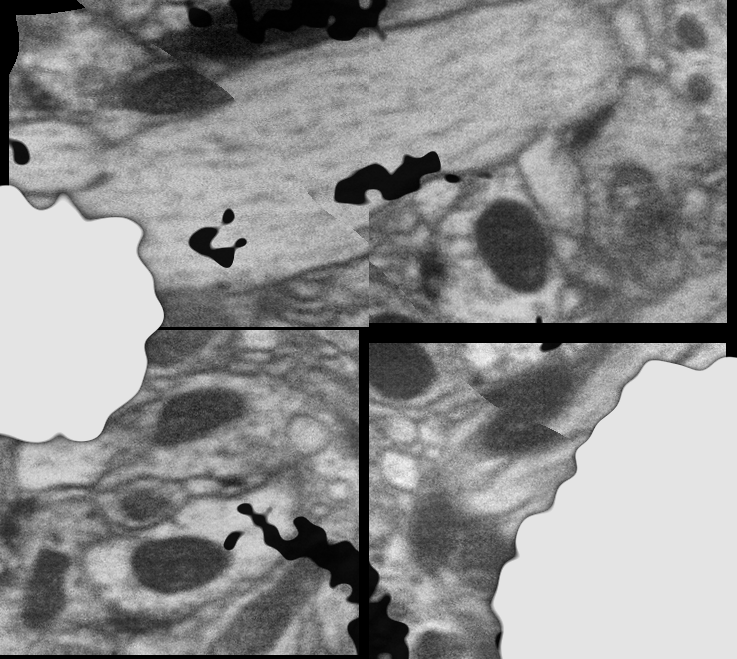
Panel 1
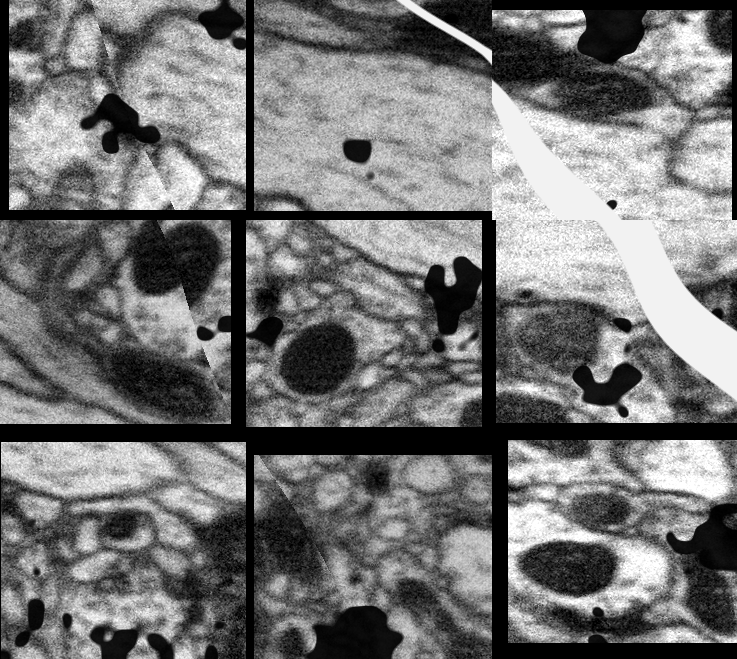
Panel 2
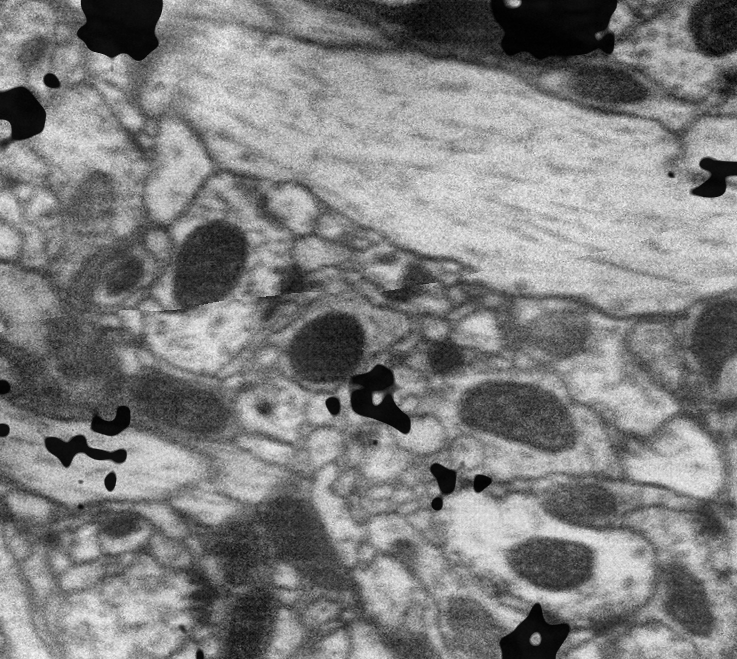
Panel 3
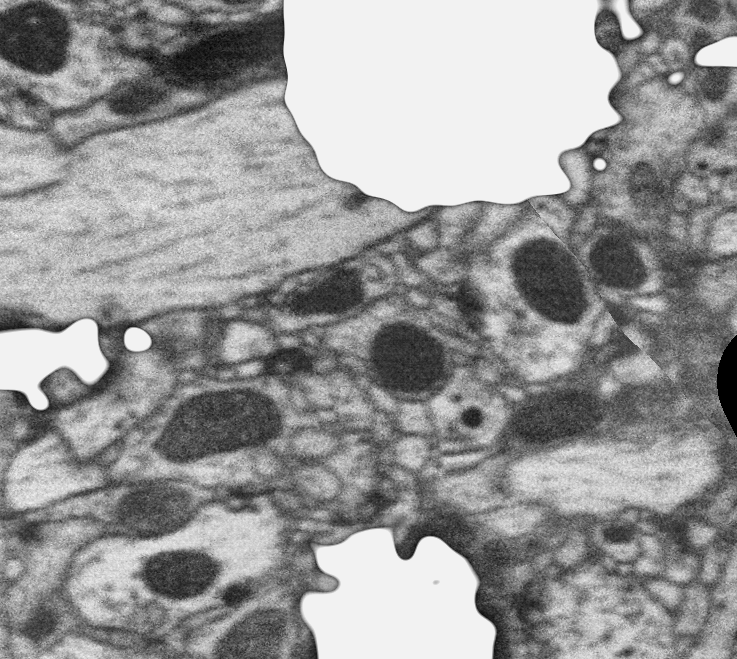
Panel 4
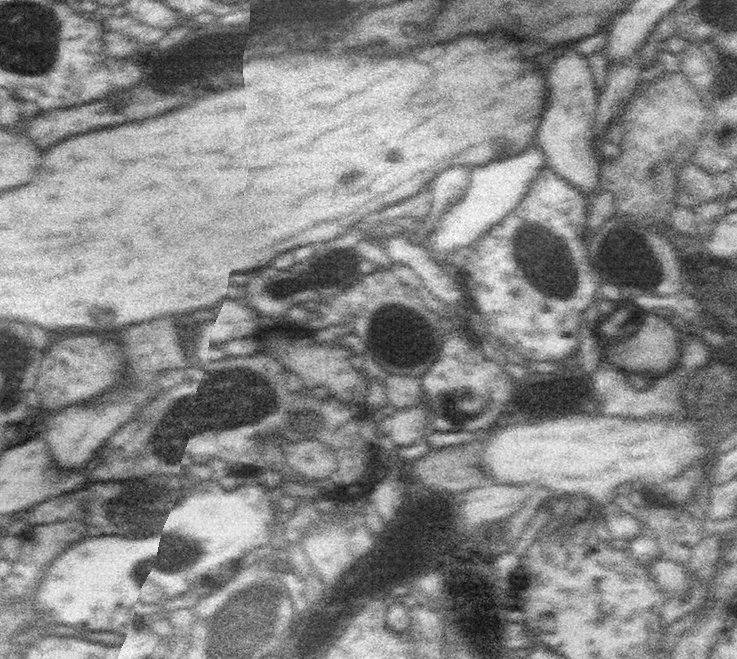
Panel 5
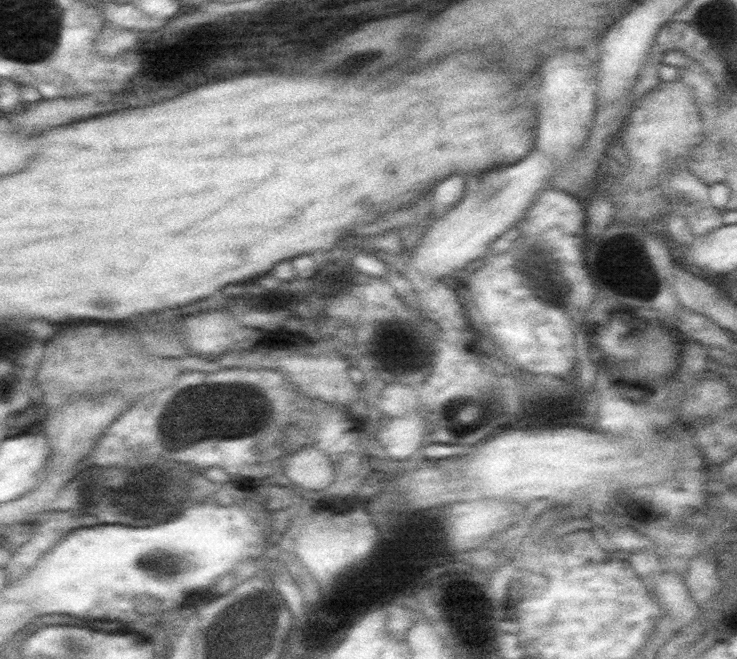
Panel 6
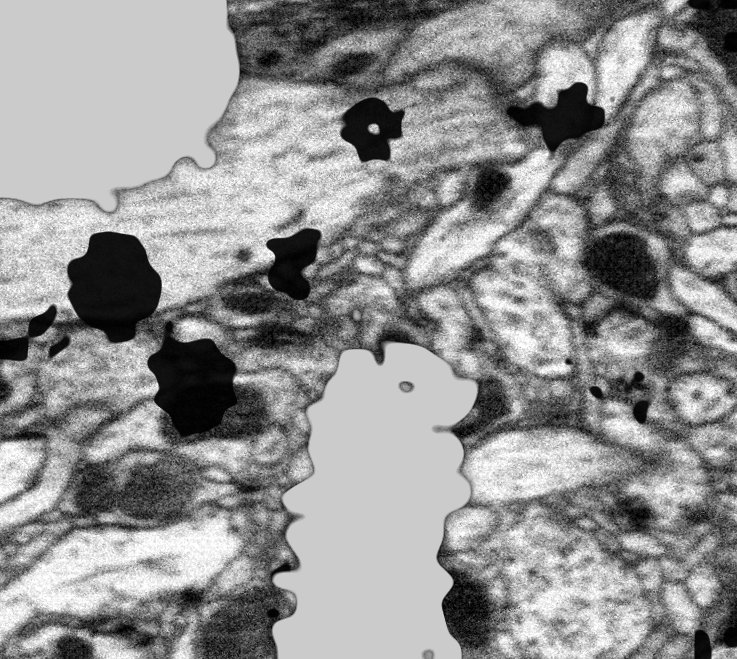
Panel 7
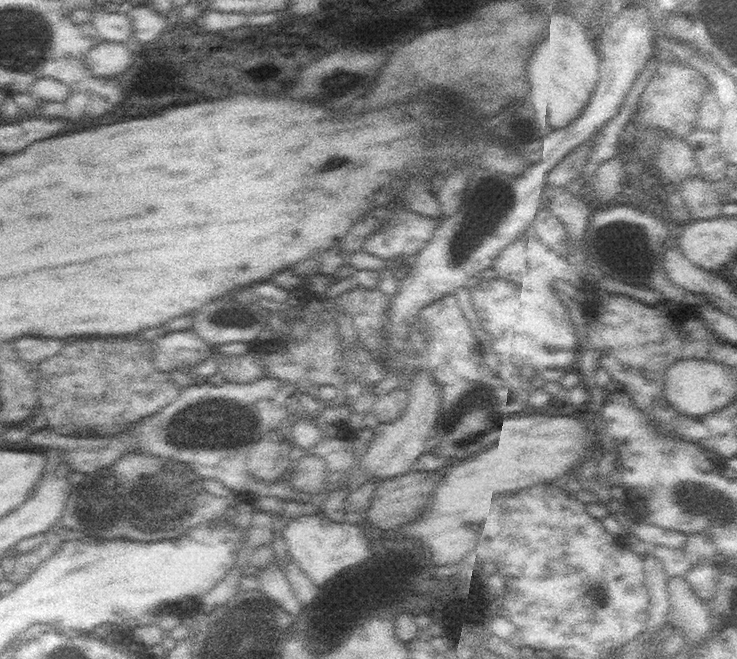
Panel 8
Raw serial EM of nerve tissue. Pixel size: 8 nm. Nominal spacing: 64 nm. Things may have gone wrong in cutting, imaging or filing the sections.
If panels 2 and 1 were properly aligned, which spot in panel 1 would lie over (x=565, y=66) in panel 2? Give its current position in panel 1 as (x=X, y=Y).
(x=179, y=44)

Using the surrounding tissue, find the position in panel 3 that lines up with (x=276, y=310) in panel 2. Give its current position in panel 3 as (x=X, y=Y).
(x=282, y=301)

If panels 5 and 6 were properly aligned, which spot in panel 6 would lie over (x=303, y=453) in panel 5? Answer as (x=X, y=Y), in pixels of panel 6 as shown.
(x=301, y=465)

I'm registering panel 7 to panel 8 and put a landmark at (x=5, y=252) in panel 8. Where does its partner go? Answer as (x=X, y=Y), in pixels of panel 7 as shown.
(x=7, y=240)

